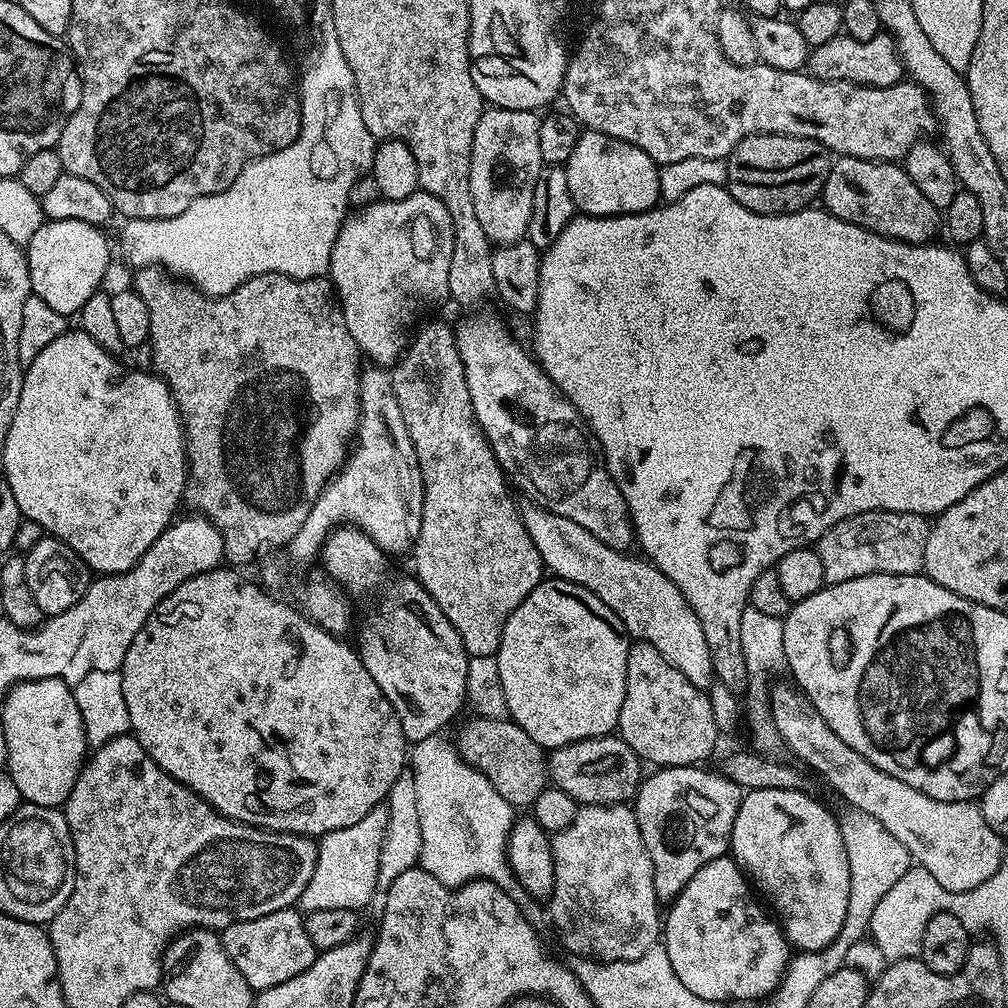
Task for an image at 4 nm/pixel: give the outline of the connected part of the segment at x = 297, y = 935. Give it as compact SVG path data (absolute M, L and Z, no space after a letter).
M295 907L274 910L270 914L262 914L262 918L234 922L219 933L219 938L226 954L230 954L230 962L238 966L238 974L246 978L253 990L273 988L282 982L290 982L290 978L298 978L298 974L310 967L318 955L314 942L310 942L310 937L306 935L304 916Z

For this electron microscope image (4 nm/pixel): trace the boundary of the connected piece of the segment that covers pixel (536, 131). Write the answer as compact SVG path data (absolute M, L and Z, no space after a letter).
M488 106L478 118L478 126L474 126L470 154L470 195L474 198L478 222L482 222L482 230L493 245L517 244L525 239L530 210L534 210L534 186L538 182L538 174L546 167L540 143L540 122L541 117L536 112Z

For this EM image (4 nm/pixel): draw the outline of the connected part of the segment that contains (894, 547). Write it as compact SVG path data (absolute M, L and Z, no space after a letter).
M867 512L830 526L814 545L818 558L822 558L825 585L850 582L850 578L870 574L915 576L923 573L929 527L925 517L905 512Z

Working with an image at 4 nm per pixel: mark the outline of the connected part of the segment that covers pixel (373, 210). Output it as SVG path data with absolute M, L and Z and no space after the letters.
M417 190L414 194L406 199L400 200L385 200L381 199L373 204L365 205L358 214L349 215L340 227L338 238L335 239L334 250L331 251L331 266L329 268L329 279L333 283L334 289L337 292L337 299L343 306L343 317L346 318L347 329L350 330L351 337L354 338L355 344L360 348L361 353L368 357L370 356L371 363L379 367L388 368L395 365L396 361L403 355L404 350L410 340L410 331L408 328L413 324L418 310L422 304L430 302L447 301L449 299L449 272L450 260L453 258L453 222L450 219L450 214L447 213L446 206L438 198L434 198L429 192Z

